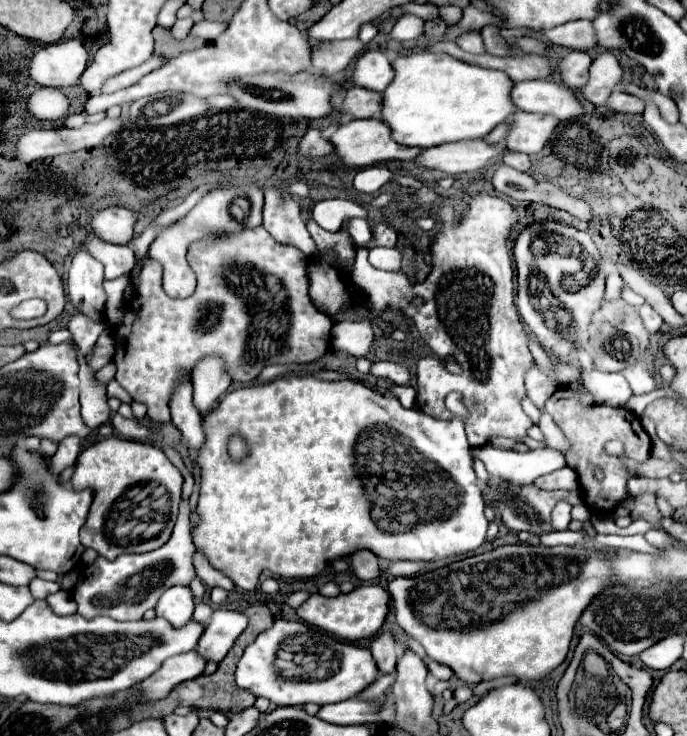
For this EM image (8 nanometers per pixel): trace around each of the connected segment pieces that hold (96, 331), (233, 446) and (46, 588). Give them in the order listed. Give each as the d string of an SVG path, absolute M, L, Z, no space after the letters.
M76 313L70 323L68 323L68 329L76 341L76 345L80 347L80 351L84 355L90 355L94 351L94 345L96 345L96 339L100 337L100 333L104 331L104 321L90 321L88 317L84 317L82 313Z
M232 435L228 439L228 453L234 457L234 461L240 461L248 455L248 443L244 441L242 435Z
M34 579L30 583L30 593L34 599L46 599L48 595L60 591L58 583L50 583L50 581L42 581L42 579Z

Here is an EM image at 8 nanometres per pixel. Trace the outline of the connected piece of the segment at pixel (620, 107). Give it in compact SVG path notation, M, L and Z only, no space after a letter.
M612 93L610 99L606 101L606 107L610 111L618 111L618 113L636 113L636 115L642 115L644 113L644 101L634 97L634 95L628 95L628 93Z

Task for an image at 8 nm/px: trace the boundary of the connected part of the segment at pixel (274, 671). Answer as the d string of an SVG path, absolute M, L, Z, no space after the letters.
M276 619L274 625L266 631L262 631L252 645L246 647L242 659L236 667L236 685L250 691L254 697L266 697L268 701L276 703L278 707L286 705L304 705L304 703L318 703L328 705L336 701L344 701L348 697L356 697L362 693L376 677L380 675L374 657L370 649L354 645L354 643L342 643L332 635L326 635L326 631L314 629L302 621L284 621Z

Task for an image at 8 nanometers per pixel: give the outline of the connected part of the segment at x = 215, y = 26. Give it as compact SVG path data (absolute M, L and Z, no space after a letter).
M202 21L202 23L196 23L190 33L192 33L192 35L198 35L198 37L202 37L202 39L206 39L206 41L214 41L226 27L228 27L228 23Z

